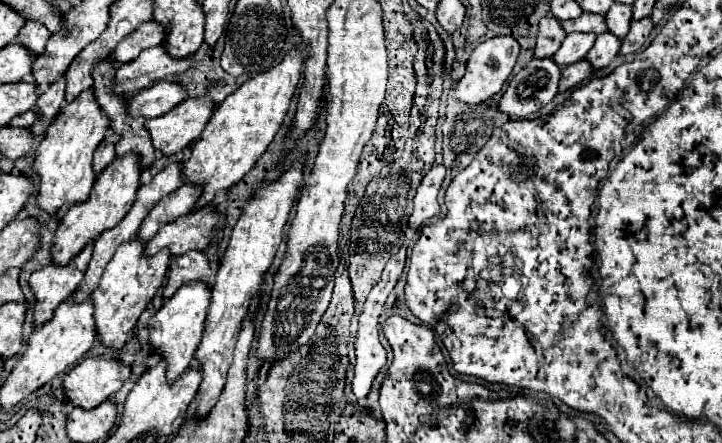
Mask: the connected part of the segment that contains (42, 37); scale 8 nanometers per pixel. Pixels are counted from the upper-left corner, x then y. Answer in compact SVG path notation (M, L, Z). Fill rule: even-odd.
M27 20L25 26L19 30L17 42L23 44L23 46L27 46L29 50L33 50L35 54L43 54L49 38L51 38L51 32L41 22Z

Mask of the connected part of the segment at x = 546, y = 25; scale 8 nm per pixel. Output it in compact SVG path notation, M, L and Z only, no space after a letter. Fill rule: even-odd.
M545 16L539 22L539 34L537 34L537 46L535 46L535 56L537 58L549 58L553 56L561 42L565 40L567 32L563 30L561 22L555 16Z

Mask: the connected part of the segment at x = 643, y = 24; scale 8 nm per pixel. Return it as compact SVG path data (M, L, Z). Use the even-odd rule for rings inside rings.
M641 18L641 20L631 22L631 30L629 30L629 34L623 38L621 54L633 54L633 52L641 50L643 44L645 44L645 40L649 38L651 30L653 30L653 22L651 22L651 18Z

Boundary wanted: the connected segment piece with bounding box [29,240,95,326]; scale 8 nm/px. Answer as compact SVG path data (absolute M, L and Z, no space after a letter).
M95 240L89 242L65 266L49 264L49 266L31 274L29 284L31 284L31 288L35 292L35 300L37 300L35 302L35 314L33 314L37 326L45 324L53 316L53 310L77 290L77 286L79 286L79 282L87 270L87 264L91 260L93 244L95 244Z

